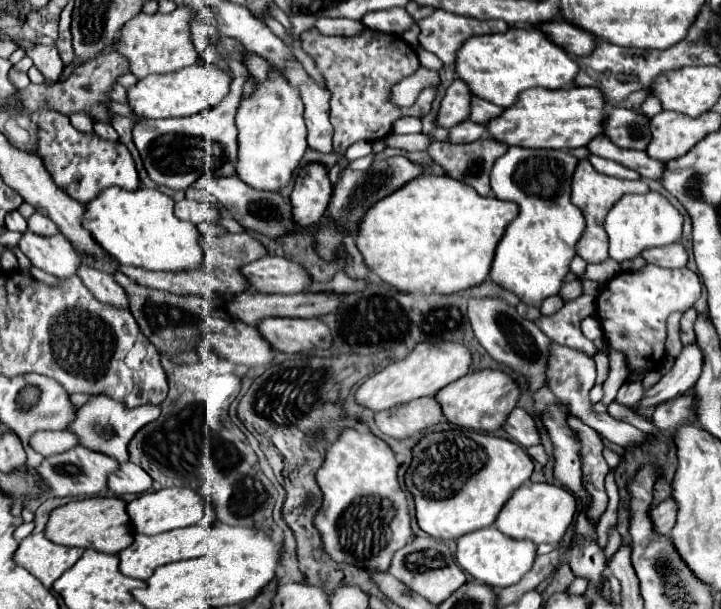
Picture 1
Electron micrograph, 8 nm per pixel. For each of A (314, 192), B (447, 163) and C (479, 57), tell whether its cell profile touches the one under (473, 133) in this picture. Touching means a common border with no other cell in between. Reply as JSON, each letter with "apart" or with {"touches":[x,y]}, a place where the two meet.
{"A":"apart","B":{"touches":[465,143]},"C":"apart"}

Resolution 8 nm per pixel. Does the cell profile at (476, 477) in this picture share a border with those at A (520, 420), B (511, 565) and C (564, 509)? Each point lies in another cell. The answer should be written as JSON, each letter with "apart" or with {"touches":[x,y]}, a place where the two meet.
{"A":{"touches":[517,443]},"B":{"touches":[473,531]},"C":{"touches":[508,499]}}

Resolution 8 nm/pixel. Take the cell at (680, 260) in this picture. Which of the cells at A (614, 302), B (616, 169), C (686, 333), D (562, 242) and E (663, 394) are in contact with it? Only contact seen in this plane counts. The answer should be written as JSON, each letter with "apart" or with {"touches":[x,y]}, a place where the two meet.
{"A":{"touches":[666,267]},"B":"apart","C":"apart","D":"apart","E":"apart"}

